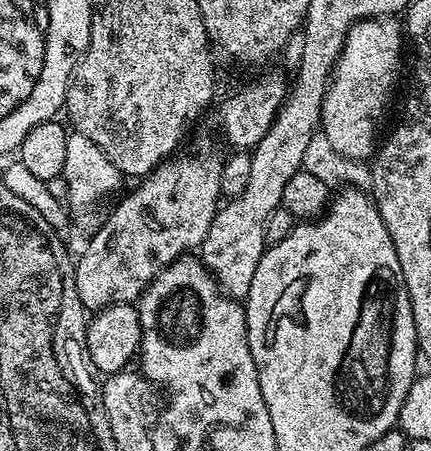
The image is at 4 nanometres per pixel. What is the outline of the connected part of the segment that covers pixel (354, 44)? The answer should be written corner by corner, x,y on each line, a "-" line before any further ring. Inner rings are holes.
397,17
361,19
347,33
341,55
333,66
333,77
329,80
329,88
322,103
319,124
320,134
331,141
335,153
343,153
343,157
358,161
372,160
379,143
377,130
381,127
381,118
389,107
389,98
397,87
397,74
401,71
401,39
403,43
403,23

